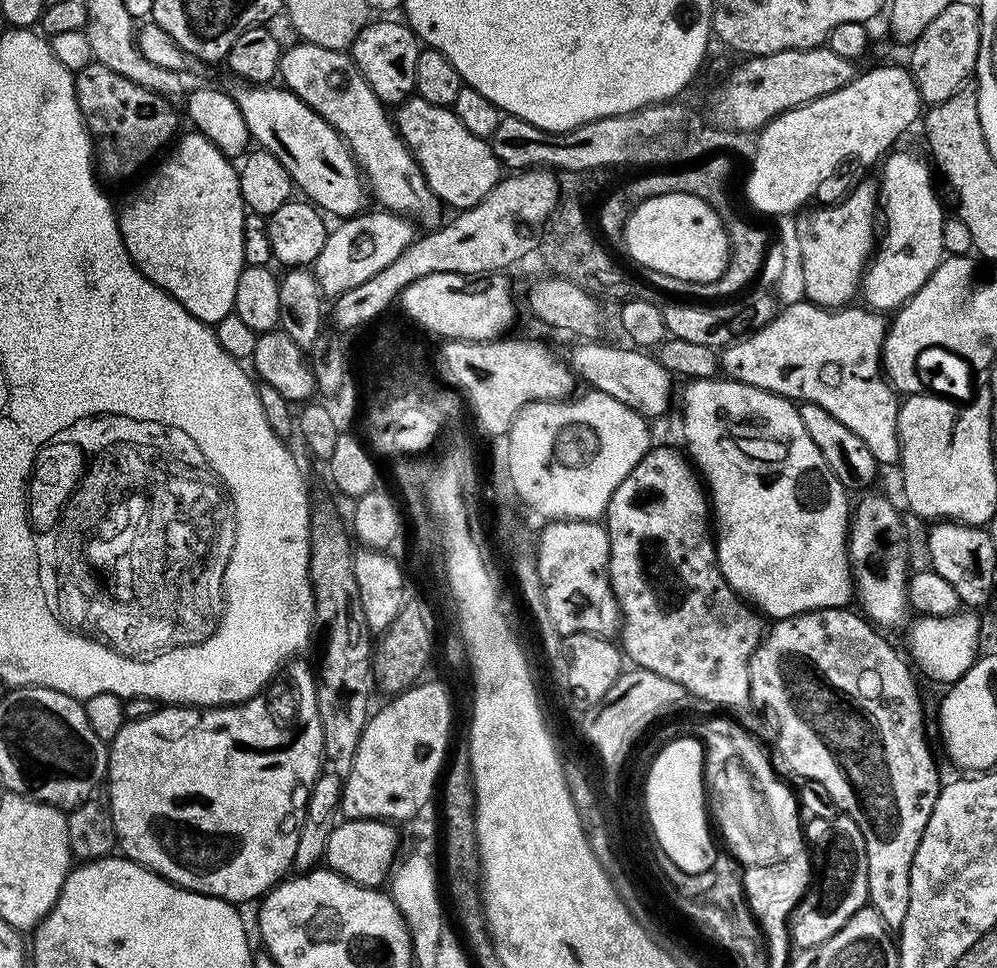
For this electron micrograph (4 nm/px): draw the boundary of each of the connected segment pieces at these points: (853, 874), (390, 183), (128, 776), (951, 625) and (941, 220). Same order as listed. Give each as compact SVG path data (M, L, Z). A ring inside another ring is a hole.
M838 814L832 820L813 819L811 823L812 829L807 829L806 832L806 840L810 845L810 883L800 903L788 917L788 934L791 943L800 950L818 946L834 934L838 934L838 930L842 930L842 926L846 926L846 922L850 922L850 918L854 918L854 914L858 914L858 910L868 904L868 875L866 874L868 863L862 830L858 830L858 826L854 826L850 817L843 814Z
M296 42L293 48L285 47L281 51L278 76L283 87L302 98L306 106L313 108L348 143L381 209L407 216L417 225L425 224L423 227L428 230L440 227L440 200L430 190L418 162L404 145L389 109L370 90L347 51Z
M304 658L293 659L283 669L284 685L280 688L281 693L268 690L242 704L229 704L219 708L160 706L154 714L150 714L150 718L129 720L122 730L118 730L118 738L110 741L108 749L106 807L112 814L116 843L123 855L129 860L138 862L142 867L149 868L151 872L157 872L171 884L177 884L179 888L188 888L191 892L197 892L203 896L213 896L233 906L241 906L240 904L246 903L247 900L259 901L271 888L276 887L289 875L294 850L298 850L300 823L304 821L304 811L308 808L309 789L320 777L322 761L325 759L323 728L316 701L316 677L309 661L307 664L300 659Z
M959 610L950 616L917 615L916 621L913 619L907 625L908 648L912 651L914 664L916 659L915 667L920 667L926 675L941 680L944 686L950 686L958 677L966 674L966 670L970 670L978 658L976 647L980 644L980 620L976 616L979 615L972 610Z
M889 151L883 161L884 173L878 184L882 235L864 270L862 281L863 303L881 314L891 313L904 305L928 281L930 274L934 274L946 255L946 215L936 197L932 176L914 153L896 151Z

